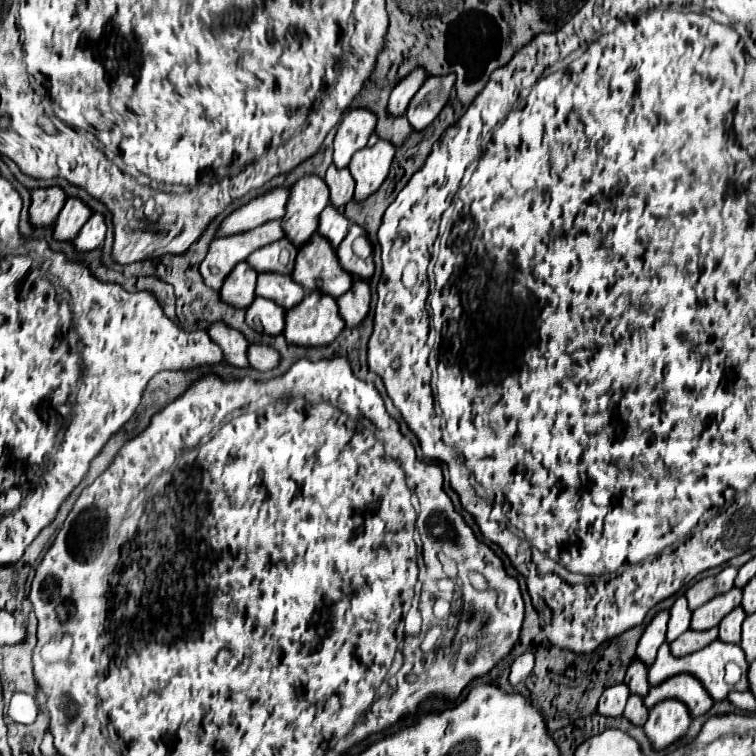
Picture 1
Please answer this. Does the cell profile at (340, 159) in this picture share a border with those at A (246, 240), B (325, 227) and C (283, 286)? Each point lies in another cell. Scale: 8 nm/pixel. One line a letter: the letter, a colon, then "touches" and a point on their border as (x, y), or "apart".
A: apart
B: apart
C: apart

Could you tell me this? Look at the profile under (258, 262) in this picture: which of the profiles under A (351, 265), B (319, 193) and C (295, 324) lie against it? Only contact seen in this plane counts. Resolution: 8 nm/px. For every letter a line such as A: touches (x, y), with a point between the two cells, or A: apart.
A: apart
B: touches (291, 241)
C: apart

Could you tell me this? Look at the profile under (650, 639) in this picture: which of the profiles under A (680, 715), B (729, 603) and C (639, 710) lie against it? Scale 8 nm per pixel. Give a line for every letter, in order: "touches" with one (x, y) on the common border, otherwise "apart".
A: apart
B: apart
C: apart

